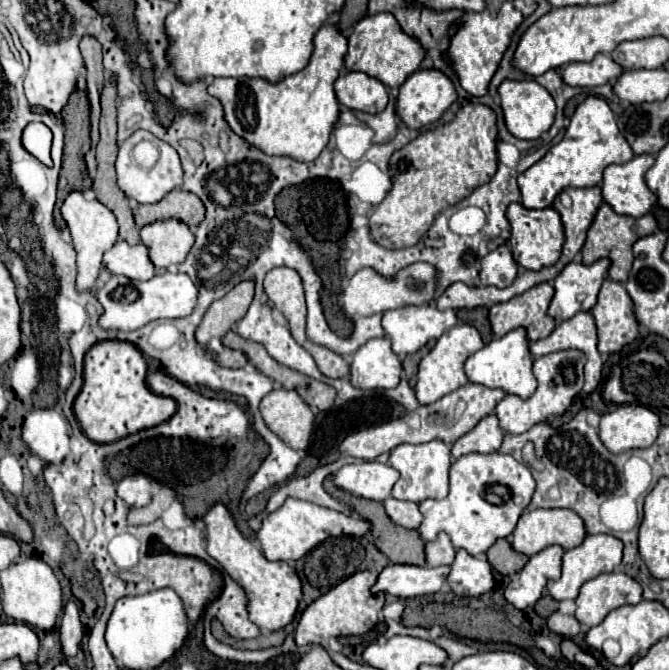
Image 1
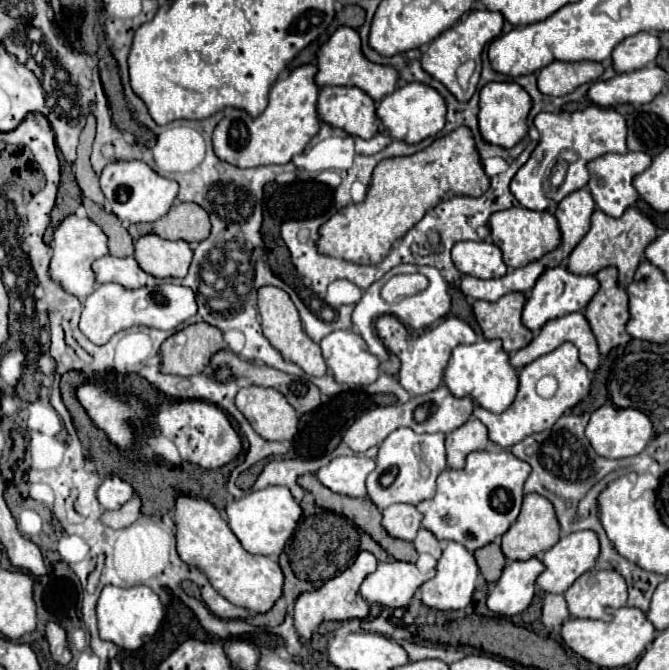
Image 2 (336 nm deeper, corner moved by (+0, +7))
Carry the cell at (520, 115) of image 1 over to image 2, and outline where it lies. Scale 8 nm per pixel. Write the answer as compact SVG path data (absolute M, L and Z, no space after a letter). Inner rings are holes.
M487 83L479 91L479 131L483 141L511 149L527 135L527 115L531 109L531 97L517 83Z

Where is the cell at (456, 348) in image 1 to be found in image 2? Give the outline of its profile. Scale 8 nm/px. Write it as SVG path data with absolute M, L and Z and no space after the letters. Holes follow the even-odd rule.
M381 315L375 321L377 337L383 341L383 345L401 359L401 371L399 381L403 389L411 395L425 395L437 389L443 383L443 371L451 359L451 353L461 343L475 343L475 331L457 317L447 317L439 325L431 327L429 331L423 331L419 335L411 335L411 331L405 329L405 325L395 315Z

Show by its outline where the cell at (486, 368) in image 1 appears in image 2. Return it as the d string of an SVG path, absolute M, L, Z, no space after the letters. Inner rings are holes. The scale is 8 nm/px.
M483 339L473 345L457 345L445 367L443 383L455 397L471 397L475 405L489 409L491 413L503 413L513 403L519 385L517 373L509 365L509 355L503 351L499 339Z

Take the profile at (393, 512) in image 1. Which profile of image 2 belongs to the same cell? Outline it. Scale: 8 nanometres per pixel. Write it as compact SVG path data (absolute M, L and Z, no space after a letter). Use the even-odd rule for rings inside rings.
M391 505L383 511L383 529L391 537L401 537L403 541L413 541L417 531L421 529L423 515L415 509L415 505Z

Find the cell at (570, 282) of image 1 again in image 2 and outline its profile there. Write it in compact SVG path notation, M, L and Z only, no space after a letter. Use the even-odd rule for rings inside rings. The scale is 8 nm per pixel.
M565 267L545 269L545 273L541 273L541 277L537 279L537 285L531 289L531 295L525 301L523 317L521 317L523 325L533 333L537 333L549 319L583 311L591 301L591 297L597 293L597 289L599 289L599 281L591 275L575 275L575 273L569 273Z

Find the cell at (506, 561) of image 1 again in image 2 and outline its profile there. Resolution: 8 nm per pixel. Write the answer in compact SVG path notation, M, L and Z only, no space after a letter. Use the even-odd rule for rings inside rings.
M489 543L475 551L479 571L487 583L495 583L505 567L505 555L497 543Z

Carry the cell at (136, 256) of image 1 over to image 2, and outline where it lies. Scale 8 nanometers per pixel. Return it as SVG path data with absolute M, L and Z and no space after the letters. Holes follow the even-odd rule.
M105 255L93 263L97 283L119 283L125 289L139 289L147 285L149 275L137 265L133 257Z

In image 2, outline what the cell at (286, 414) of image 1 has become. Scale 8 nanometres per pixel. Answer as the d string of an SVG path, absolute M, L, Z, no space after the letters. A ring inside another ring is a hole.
M243 387L235 397L235 405L265 441L285 441L297 433L297 413L275 389Z

